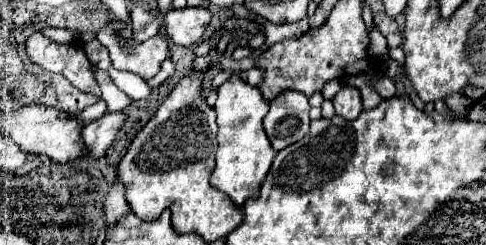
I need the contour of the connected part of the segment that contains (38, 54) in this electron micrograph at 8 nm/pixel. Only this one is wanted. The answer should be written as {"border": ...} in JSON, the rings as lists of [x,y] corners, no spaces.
{"border":[[[35,32],[27,38],[25,48],[31,62],[39,64],[49,72],[63,74],[75,88],[87,94],[101,96],[101,90],[95,82],[91,64],[85,56],[81,42],[75,40],[71,44],[55,44],[49,38],[45,38],[41,32]]]}

